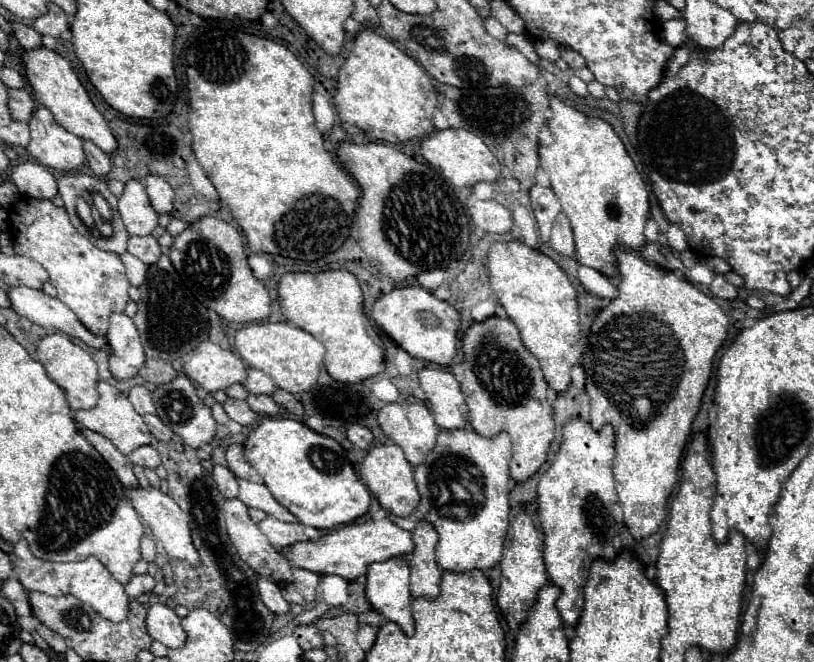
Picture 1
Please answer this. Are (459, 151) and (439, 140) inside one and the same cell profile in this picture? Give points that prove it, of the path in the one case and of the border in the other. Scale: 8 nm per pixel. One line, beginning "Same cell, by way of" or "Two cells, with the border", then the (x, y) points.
Same cell, by way of (447, 150)

